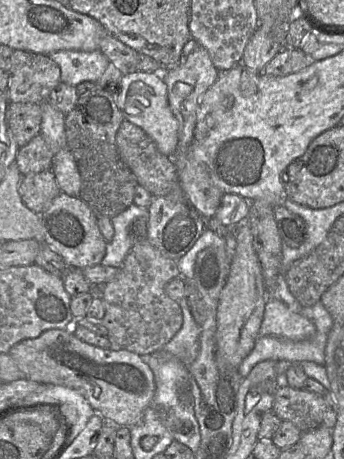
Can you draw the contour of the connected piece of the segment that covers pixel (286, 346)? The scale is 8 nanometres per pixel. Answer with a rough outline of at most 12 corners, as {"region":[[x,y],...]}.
{"region":[[328,333],[303,341],[259,337],[238,371],[266,360],[323,365]]}

